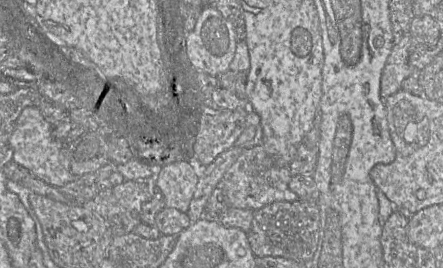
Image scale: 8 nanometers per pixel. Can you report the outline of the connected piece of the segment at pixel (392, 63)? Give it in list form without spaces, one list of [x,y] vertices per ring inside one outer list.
[[[411,34],[396,37],[382,72],[380,95],[383,100],[401,90],[403,81],[415,72],[408,62],[410,48],[415,43]]]

